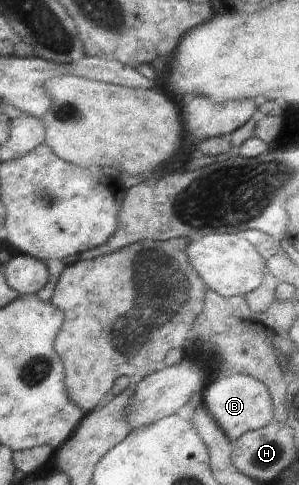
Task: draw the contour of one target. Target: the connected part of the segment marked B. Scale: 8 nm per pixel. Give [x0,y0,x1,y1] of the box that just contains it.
[197,374,274,442]

